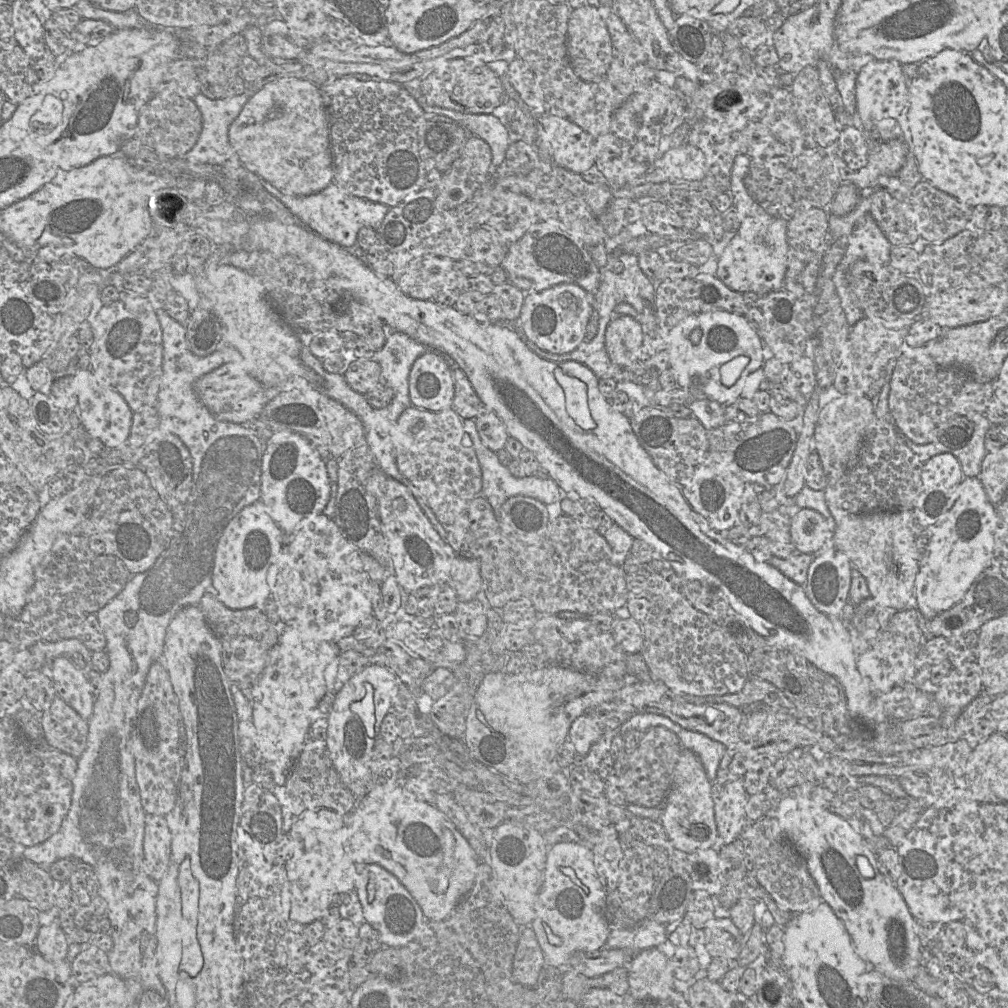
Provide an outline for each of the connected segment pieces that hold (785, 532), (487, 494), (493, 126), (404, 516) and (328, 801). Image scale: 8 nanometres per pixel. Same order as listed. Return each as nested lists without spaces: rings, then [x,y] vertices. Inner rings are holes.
[[[793,504],[779,506],[777,510],[780,512],[780,517],[777,520],[775,520],[775,522],[772,523],[772,527],[764,535],[770,543],[770,549],[773,556],[776,556],[778,558],[788,558],[791,555],[797,553],[795,546],[791,541],[791,536],[790,536],[790,523],[791,523],[792,515],[795,513],[795,509],[808,509],[808,508],[796,508]]]
[[[463,419],[464,430],[469,434],[473,443],[476,456],[481,468],[482,488],[481,494],[490,503],[493,512],[499,519],[500,509],[503,503],[512,496],[528,496],[539,500],[545,505],[553,504],[561,500],[561,490],[551,478],[537,476],[514,477],[506,466],[502,465],[496,452],[490,450],[481,440],[474,419]]]
[[[404,83],[403,87],[417,100],[426,113],[448,117],[458,125],[464,127],[472,135],[476,135],[483,139],[491,149],[493,168],[500,167],[503,164],[507,147],[510,143],[510,135],[497,117],[491,113],[461,113],[454,110],[431,106],[423,99],[420,85],[413,88],[407,85],[407,83]]]
[[[376,468],[367,480],[367,490],[375,496],[378,503],[394,574],[402,593],[402,607],[405,609],[408,595],[416,595],[419,588],[433,587],[450,581],[452,566],[457,555],[447,541],[439,536],[404,484],[389,477],[380,468]]]
[[[307,739],[301,753],[295,761],[290,774],[288,775],[286,784],[284,786],[275,786],[273,790],[267,789],[272,792],[282,807],[287,808],[295,817],[300,816],[305,811],[313,809],[328,808],[334,810],[339,815],[345,815],[354,810],[359,804],[359,800],[350,791],[350,789],[343,783],[337,770],[335,769],[326,745],[326,741],[319,741]]]

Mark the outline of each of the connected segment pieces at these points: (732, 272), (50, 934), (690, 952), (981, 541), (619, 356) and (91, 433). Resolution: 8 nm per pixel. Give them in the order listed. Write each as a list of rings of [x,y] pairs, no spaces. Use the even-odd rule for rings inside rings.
[[[744,154],[736,156],[733,162],[729,194],[733,203],[732,210],[735,211],[740,221],[740,228],[718,258],[716,276],[725,286],[735,292],[767,295],[769,292],[784,289],[789,258],[787,222],[768,215],[750,196],[744,184],[749,165],[750,158]]]
[[[57,922],[41,926],[35,943],[37,953],[46,960],[51,962],[66,960],[70,941]]]
[[[667,939],[665,942],[660,944],[659,946],[652,947],[652,948],[658,948],[671,961],[672,976],[676,980],[688,981],[692,979],[696,975],[696,973],[699,971],[700,966],[699,966],[697,954],[694,951],[694,949],[689,945],[676,947]]]
[[[964,477],[960,482],[958,487],[958,497],[954,500],[952,505],[950,506],[947,515],[941,522],[937,522],[931,526],[921,526],[923,527],[923,531],[919,532],[919,535],[924,535],[928,539],[928,547],[925,552],[924,557],[921,559],[921,565],[919,568],[919,572],[916,576],[915,580],[915,591],[914,591],[914,602],[913,604],[918,609],[918,611],[927,619],[932,619],[938,614],[951,609],[953,606],[958,604],[965,596],[966,592],[973,584],[973,582],[977,579],[977,577],[991,565],[992,557],[994,554],[995,540],[996,540],[996,505],[993,505],[986,495],[986,492],[983,488],[983,485],[978,477]]]
[[[627,315],[612,319],[605,332],[605,346],[610,359],[625,365],[639,362],[644,330],[639,321]]]
[[[89,369],[77,370],[73,378],[79,418],[89,438],[98,439],[109,449],[126,444],[131,431],[133,411],[124,398],[119,393],[102,387]]]

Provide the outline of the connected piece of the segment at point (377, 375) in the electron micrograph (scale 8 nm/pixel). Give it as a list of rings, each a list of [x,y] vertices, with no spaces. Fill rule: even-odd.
[[[355,359],[343,376],[352,389],[363,395],[382,382],[381,366],[374,359]]]

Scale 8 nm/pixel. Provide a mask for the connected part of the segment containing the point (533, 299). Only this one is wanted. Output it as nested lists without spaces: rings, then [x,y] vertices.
[[[561,283],[539,292],[526,293],[520,321],[527,338],[550,353],[572,352],[585,340],[588,322],[594,311],[592,296],[573,283]]]

